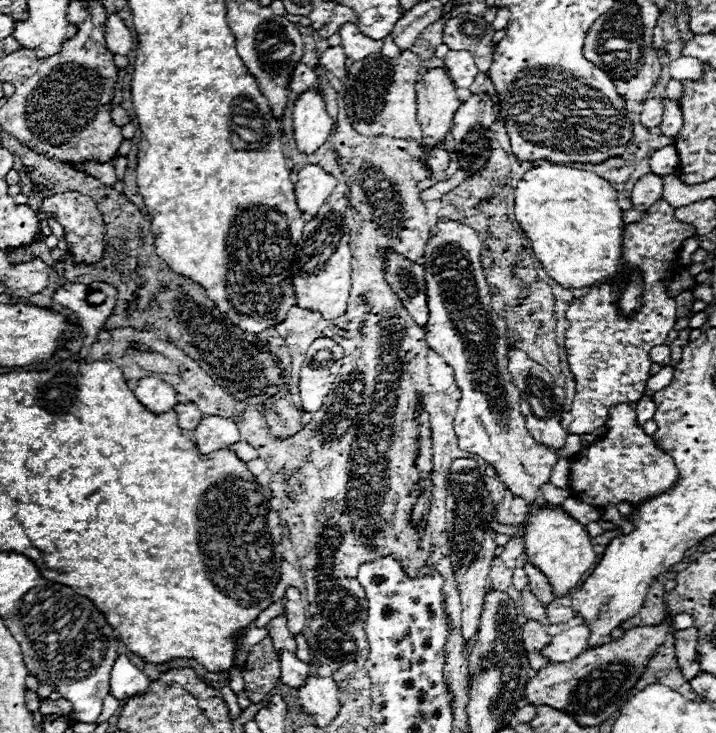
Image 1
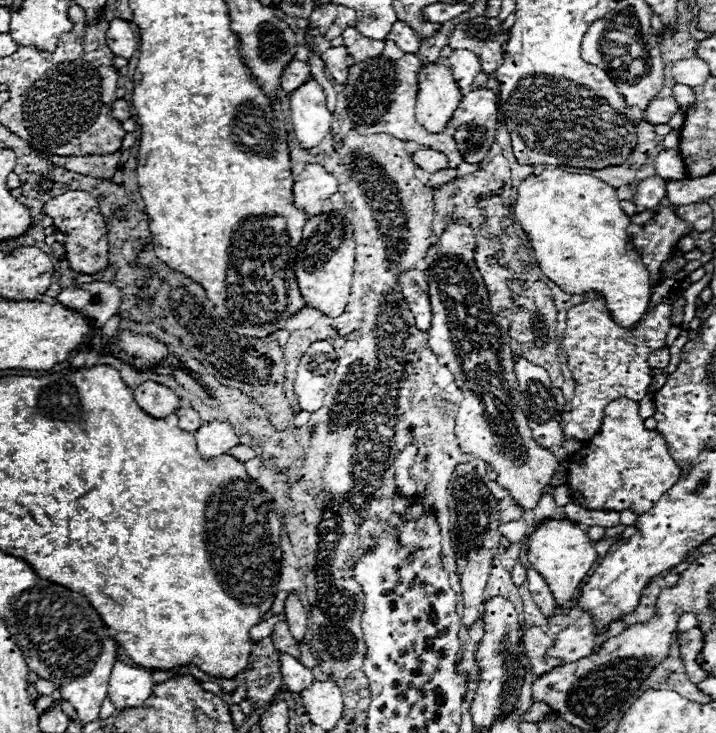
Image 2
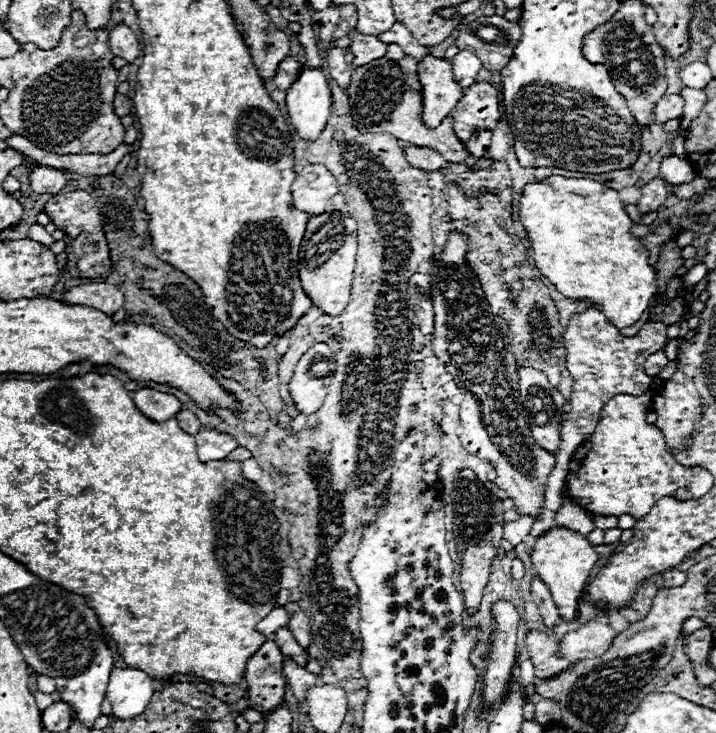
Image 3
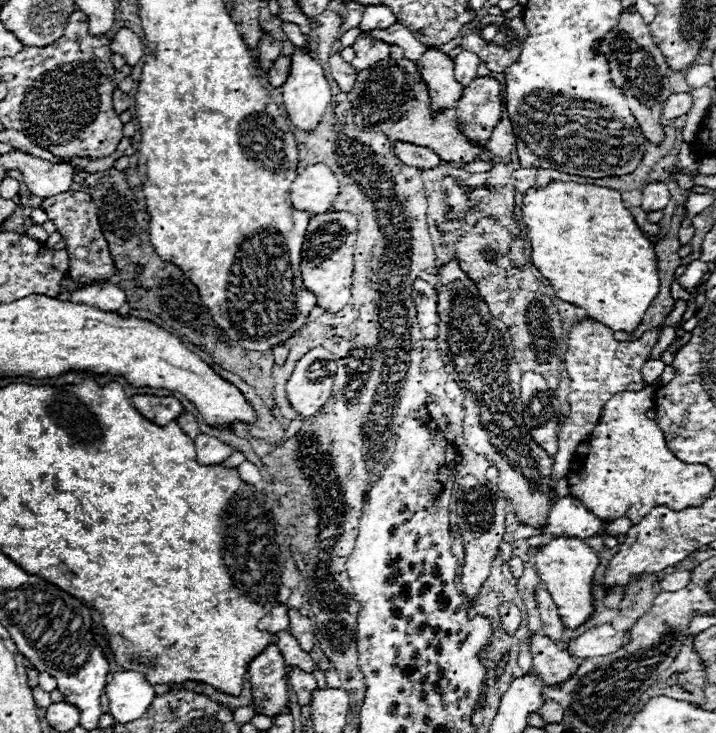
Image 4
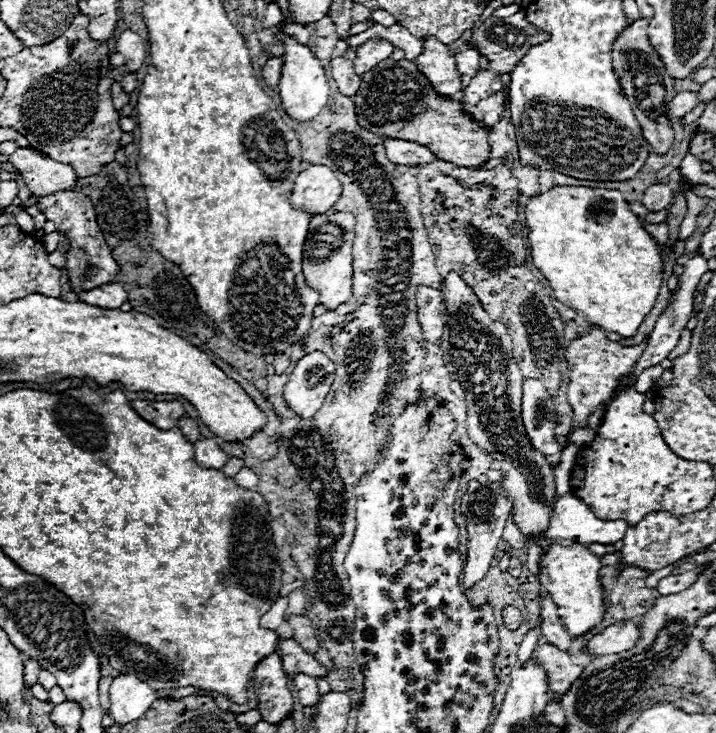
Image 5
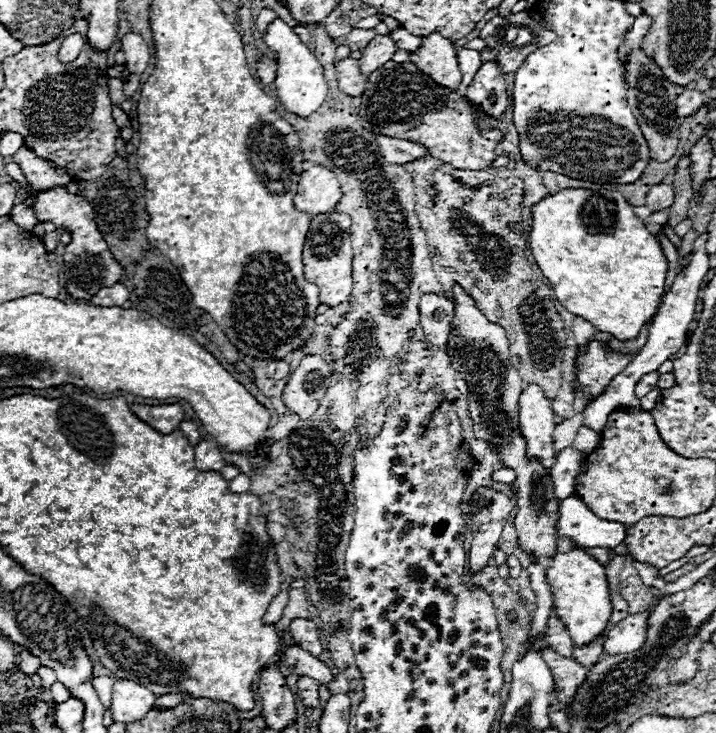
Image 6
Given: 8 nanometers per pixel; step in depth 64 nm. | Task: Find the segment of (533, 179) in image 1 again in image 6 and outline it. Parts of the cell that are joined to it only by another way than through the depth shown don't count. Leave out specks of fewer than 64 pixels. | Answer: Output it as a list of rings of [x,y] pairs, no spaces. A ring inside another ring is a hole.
[[[564,188],[556,194],[550,194],[546,198],[542,198],[538,204],[532,204],[532,232],[530,232],[530,250],[532,250],[532,256],[538,264],[538,268],[542,270],[542,274],[550,280],[552,284],[552,290],[554,290],[554,296],[556,300],[572,314],[576,316],[582,316],[584,320],[588,320],[598,332],[610,332],[614,338],[618,340],[632,340],[640,334],[640,328],[658,312],[658,306],[660,306],[660,298],[666,290],[666,270],[668,270],[668,262],[666,262],[666,256],[662,254],[662,248],[660,248],[660,242],[654,234],[650,234],[646,230],[646,224],[634,214],[632,206],[626,202],[624,196],[620,196],[620,192],[616,190],[586,190],[586,188]],[[594,196],[594,206],[586,206],[590,202],[590,198]]]

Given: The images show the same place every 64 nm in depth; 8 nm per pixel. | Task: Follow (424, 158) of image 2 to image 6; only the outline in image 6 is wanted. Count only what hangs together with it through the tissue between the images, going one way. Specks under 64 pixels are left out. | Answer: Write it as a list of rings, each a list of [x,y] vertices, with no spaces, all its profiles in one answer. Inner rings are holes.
[[[374,134],[376,142],[382,150],[382,156],[392,162],[392,164],[406,164],[424,156],[430,156],[428,150],[416,142],[404,142],[404,140],[396,140],[396,138],[388,138],[382,134]]]

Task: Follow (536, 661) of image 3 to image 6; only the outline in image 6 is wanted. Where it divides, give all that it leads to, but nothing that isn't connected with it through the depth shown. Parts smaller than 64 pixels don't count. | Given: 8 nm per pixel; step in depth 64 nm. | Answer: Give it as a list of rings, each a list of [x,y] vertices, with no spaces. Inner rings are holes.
[[[548,646],[544,648],[544,662],[548,668],[552,668],[552,676],[556,680],[556,698],[562,706],[566,706],[576,694],[576,688],[584,682],[588,668],[578,664],[574,658],[560,656]]]

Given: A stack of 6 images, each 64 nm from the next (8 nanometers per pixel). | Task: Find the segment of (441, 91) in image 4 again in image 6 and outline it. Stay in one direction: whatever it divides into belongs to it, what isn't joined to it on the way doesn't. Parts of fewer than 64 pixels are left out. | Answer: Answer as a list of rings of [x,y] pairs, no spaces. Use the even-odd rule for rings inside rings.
[[[438,32],[422,38],[422,46],[410,56],[410,62],[442,88],[458,90],[462,74],[456,62],[456,50],[452,42],[442,38]]]

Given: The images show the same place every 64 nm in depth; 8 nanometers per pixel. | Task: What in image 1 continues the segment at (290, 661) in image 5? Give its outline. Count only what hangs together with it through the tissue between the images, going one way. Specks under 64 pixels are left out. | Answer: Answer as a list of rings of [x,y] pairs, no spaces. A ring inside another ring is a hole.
[[[284,616],[272,618],[272,620],[268,622],[266,630],[268,630],[268,636],[272,638],[276,650],[296,652],[296,642],[294,642],[294,636],[290,634],[290,630],[288,630],[288,626],[286,626],[286,618],[284,618]]]

